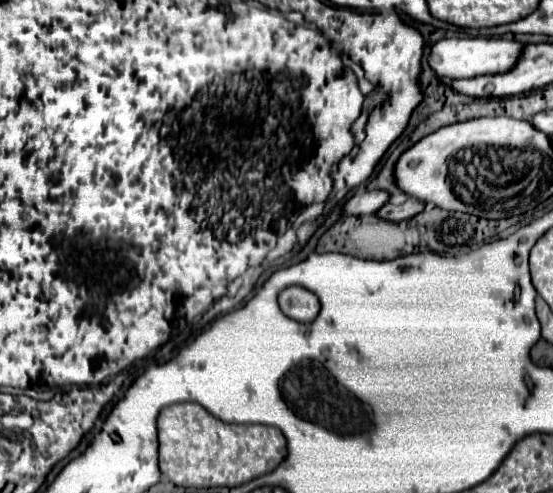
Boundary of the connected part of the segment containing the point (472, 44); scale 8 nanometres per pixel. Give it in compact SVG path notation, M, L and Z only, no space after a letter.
M445 38L439 40L429 54L429 66L443 78L461 80L461 78L475 78L475 76L493 76L499 72L509 72L519 62L525 44L515 40L501 40L501 38Z

